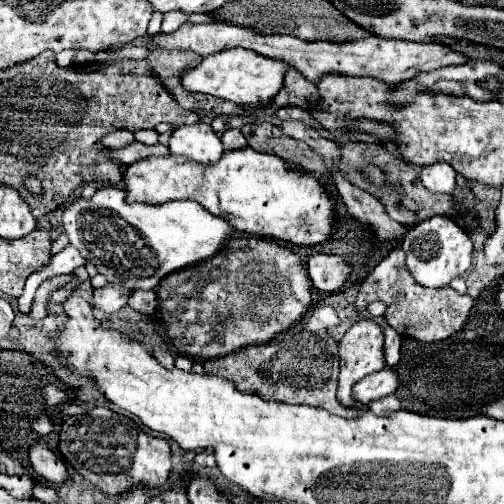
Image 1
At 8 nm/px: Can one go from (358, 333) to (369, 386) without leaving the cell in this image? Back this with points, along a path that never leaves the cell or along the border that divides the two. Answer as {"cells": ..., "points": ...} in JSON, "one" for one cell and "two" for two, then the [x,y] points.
{"cells":"two","points":[[357,406],[352,397],[352,387],[358,381],[364,379],[364,377],[377,373],[387,366]]}

